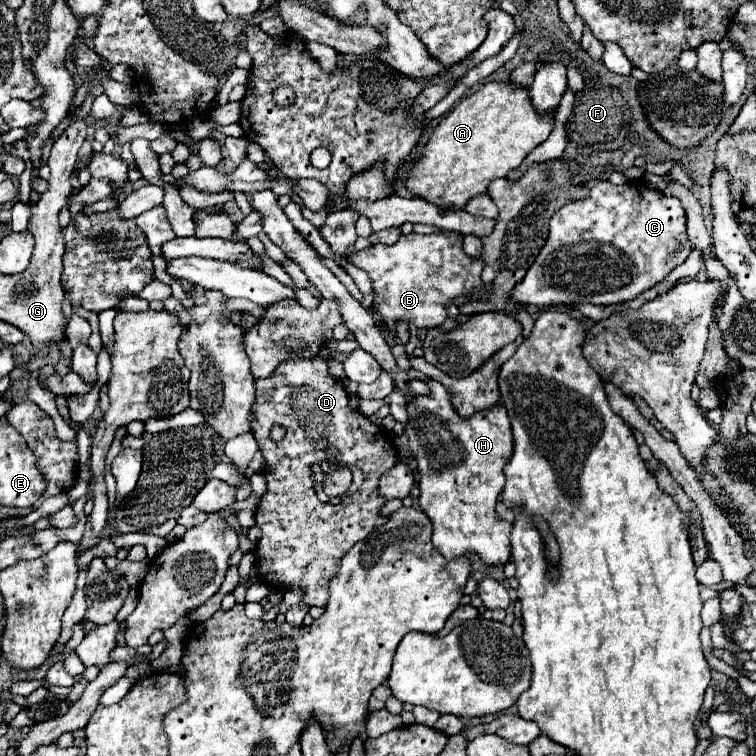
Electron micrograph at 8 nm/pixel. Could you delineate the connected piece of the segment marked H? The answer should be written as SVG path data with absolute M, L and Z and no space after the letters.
M429 379L427 381L431 395L417 397L411 405L407 405L411 421L405 427L405 435L409 437L409 447L417 455L417 471L421 475L419 481L419 507L429 515L433 523L433 545L441 551L441 555L451 561L461 555L477 555L485 565L505 565L511 561L511 523L503 521L495 513L495 503L505 487L503 467L513 455L513 433L511 421L503 407L491 407L487 411L477 411L471 419L463 419L451 405L449 393L443 385Z

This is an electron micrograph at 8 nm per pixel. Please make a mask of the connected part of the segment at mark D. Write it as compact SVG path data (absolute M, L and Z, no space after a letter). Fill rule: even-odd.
M289 357L275 369L275 373L271 373L271 377L259 379L251 413L253 413L251 433L255 435L257 445L265 457L263 475L267 477L267 493L261 497L261 503L255 511L257 527L263 531L263 537L257 543L257 569L259 569L261 581L263 583L267 581L271 585L281 585L281 587L301 585L305 589L303 603L325 607L329 599L329 581L339 573L341 557L357 541L363 541L365 537L369 537L373 529L377 529L387 521L387 517L379 513L381 507L385 507L387 503L387 499L379 495L379 479L397 461L397 449L381 427L373 425L359 411L351 411L349 395L343 383L329 375L327 361L323 361L321 357L307 357L307 359ZM273 425L279 425L285 429L285 437L277 443L269 439ZM329 443L337 445L339 449L349 449L351 465L365 465L365 481L361 489L353 495L343 497L335 505L319 501L317 491L313 489L313 477L311 477L313 463L327 459L325 451Z

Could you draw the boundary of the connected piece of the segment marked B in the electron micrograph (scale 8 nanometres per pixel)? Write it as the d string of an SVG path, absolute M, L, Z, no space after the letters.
M431 233L403 235L395 245L373 245L353 257L351 263L361 265L373 281L373 307L385 317L391 331L399 321L407 321L411 329L431 329L447 319L445 303L461 295L479 295L483 289L481 259L471 259L463 251L463 235L459 233Z

